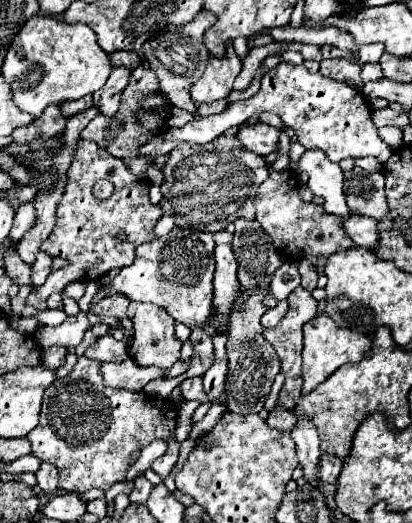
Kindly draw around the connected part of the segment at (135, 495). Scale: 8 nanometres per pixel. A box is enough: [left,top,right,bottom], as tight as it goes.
[129,474,153,504]

